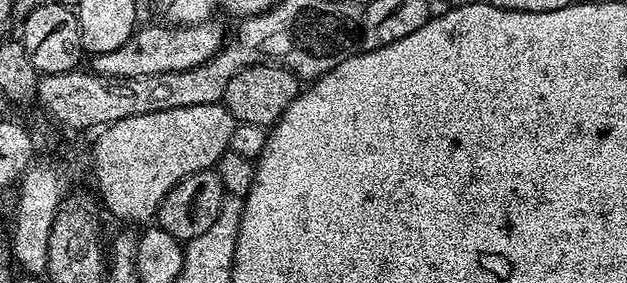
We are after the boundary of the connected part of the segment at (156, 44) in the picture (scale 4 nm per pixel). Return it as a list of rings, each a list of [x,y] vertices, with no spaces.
[[[210,18],[202,24],[188,26],[164,26],[165,28],[138,27],[119,50],[111,50],[107,54],[93,56],[92,71],[101,76],[115,78],[143,78],[155,74],[167,74],[179,70],[191,70],[203,62],[207,62],[217,52],[220,52],[227,43],[227,28],[216,24],[216,19]]]

